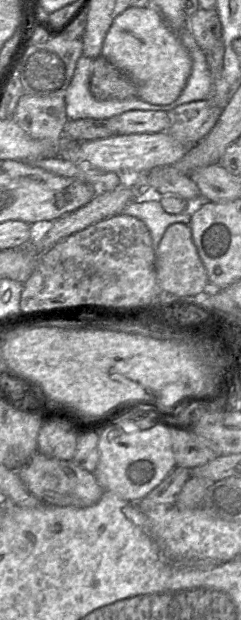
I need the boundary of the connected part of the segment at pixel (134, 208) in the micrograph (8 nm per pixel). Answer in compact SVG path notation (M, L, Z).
M157 196L136 197L121 214L134 216L145 223L152 237L155 251L170 225L175 223L189 225L191 221L191 209L180 214L169 214L164 211Z

